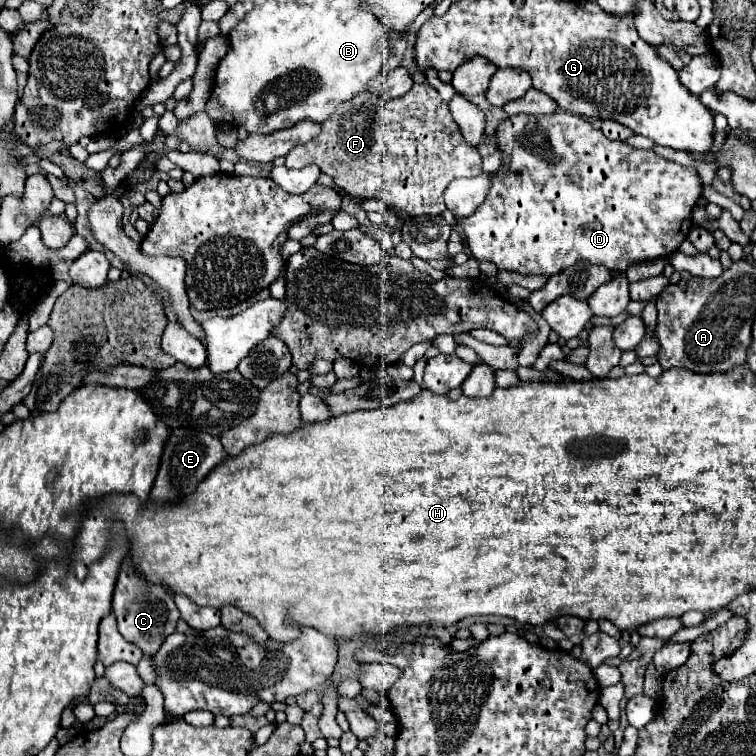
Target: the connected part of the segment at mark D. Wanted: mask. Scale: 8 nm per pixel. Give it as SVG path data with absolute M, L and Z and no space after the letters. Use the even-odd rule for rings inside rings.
M552 113L552 115L540 115L540 117L536 117L536 115L506 117L504 121L498 123L496 137L498 137L498 149L502 151L504 159L508 161L508 167L502 165L494 173L496 179L492 181L492 187L490 187L484 203L468 219L462 219L462 223L460 223L466 243L478 261L482 261L482 259L492 261L498 269L516 271L522 275L554 275L554 273L574 265L576 261L590 261L594 265L604 265L610 271L614 271L614 269L626 271L626 267L634 261L670 257L678 249L678 245L688 237L690 227L692 227L692 207L696 205L696 201L702 195L700 175L696 173L694 167L684 167L674 161L662 159L654 151L634 149L626 141L610 141L608 137L604 137L604 133L600 129L594 129L590 121L586 121L580 115L572 115L572 113Z

